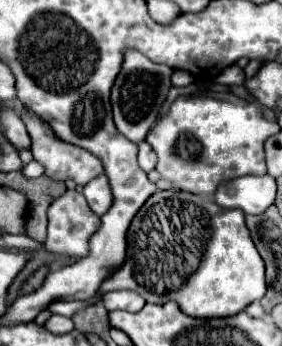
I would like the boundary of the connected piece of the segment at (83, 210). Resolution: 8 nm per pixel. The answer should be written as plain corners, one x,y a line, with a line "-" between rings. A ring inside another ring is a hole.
67,190
65,195
55,199
49,205
47,219
49,219
47,241
45,241
47,251
57,253
57,255
71,255
71,257
85,257
87,255
87,251
89,251
87,241
101,225
99,217
89,209
85,197
81,193
79,195
79,192
76,190

